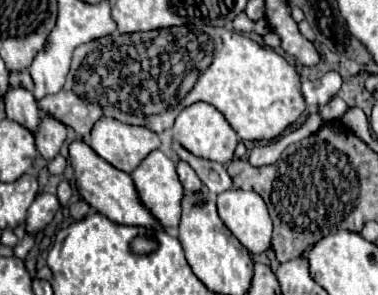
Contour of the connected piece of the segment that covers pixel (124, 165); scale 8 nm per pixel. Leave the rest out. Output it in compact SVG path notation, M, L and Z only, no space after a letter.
M107 116L95 122L89 136L89 146L123 172L133 172L149 152L159 148L159 144L161 140L155 132Z

